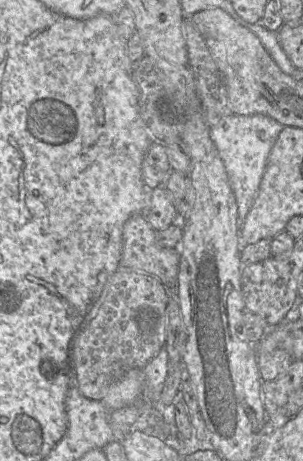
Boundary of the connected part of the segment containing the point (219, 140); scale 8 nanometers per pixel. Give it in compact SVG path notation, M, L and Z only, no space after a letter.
M232 114L210 128L210 138L223 162L236 200L238 233L259 191L270 151L283 128L277 121L262 114Z

